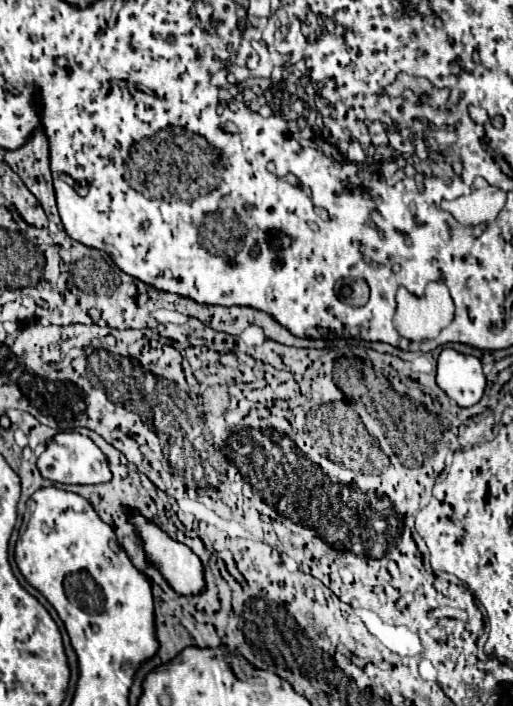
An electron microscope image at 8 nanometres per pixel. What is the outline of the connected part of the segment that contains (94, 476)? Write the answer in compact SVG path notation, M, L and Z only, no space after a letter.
M58 432L54 438L50 438L46 450L38 456L36 466L42 478L60 484L104 484L112 478L112 472L100 448L78 432Z

